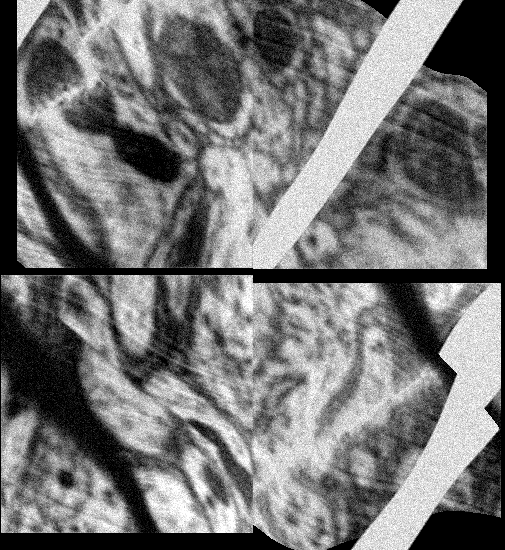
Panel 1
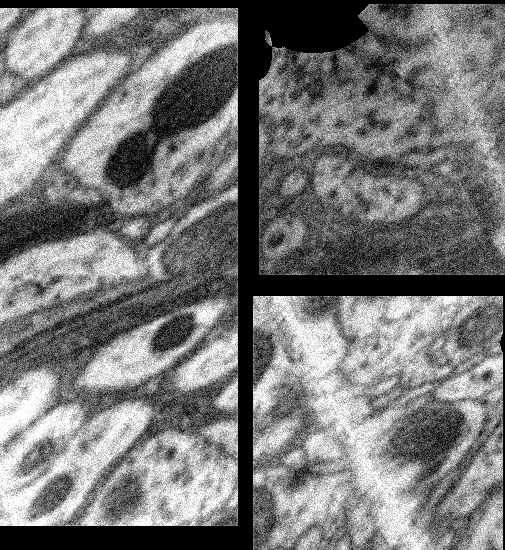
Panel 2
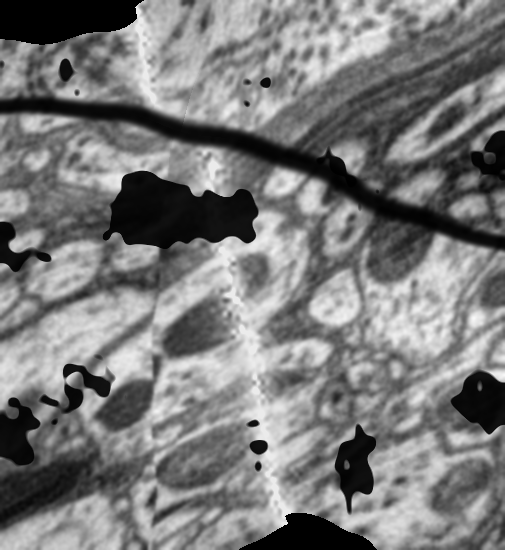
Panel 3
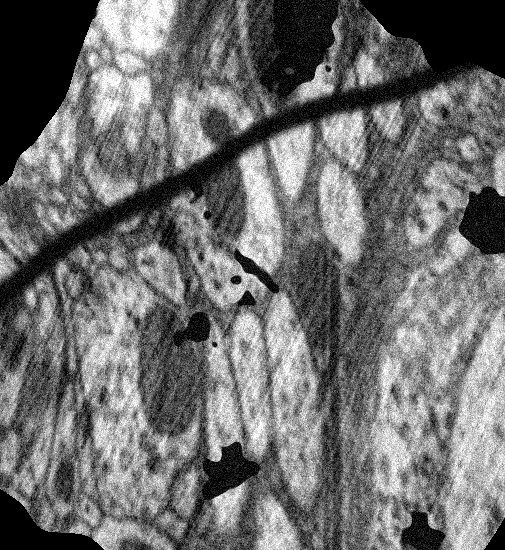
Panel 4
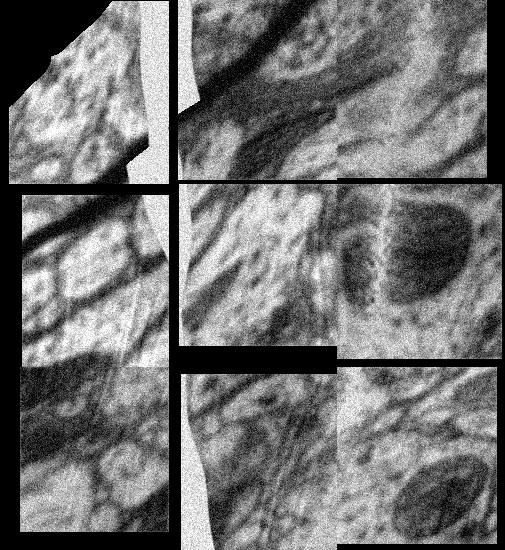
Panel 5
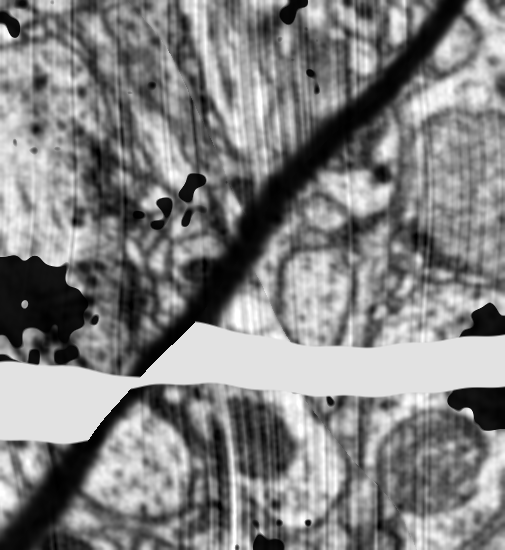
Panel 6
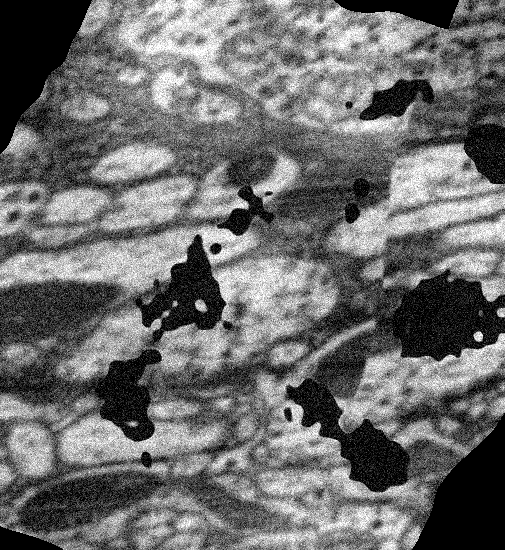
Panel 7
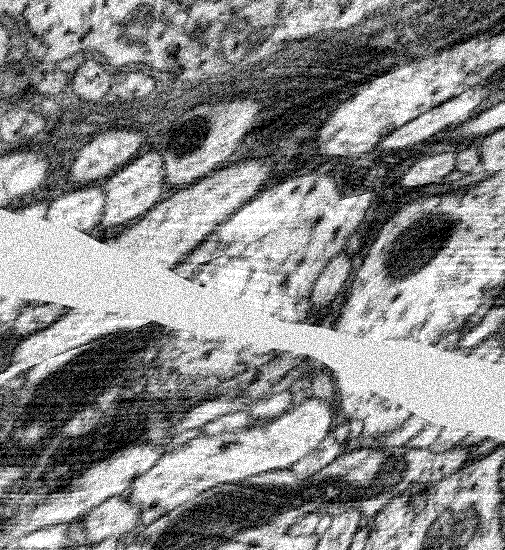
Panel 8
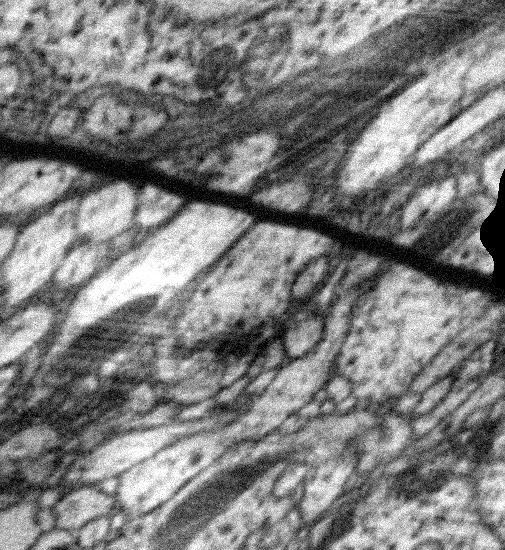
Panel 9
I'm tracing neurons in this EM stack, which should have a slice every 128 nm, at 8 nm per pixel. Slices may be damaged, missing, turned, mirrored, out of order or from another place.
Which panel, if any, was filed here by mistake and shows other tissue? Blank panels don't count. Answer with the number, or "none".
6

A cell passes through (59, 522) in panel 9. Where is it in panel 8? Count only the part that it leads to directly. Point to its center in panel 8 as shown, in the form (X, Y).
(116, 516)

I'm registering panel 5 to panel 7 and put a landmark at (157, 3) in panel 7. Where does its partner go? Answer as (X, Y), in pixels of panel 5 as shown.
(67, 76)

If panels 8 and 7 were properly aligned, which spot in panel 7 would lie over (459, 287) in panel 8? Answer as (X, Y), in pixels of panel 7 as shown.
(393, 385)

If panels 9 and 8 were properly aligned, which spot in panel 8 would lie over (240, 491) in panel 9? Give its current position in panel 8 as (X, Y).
(263, 515)

